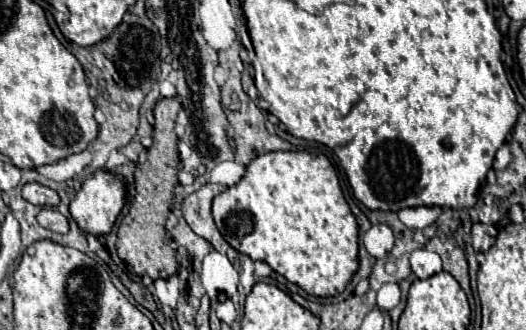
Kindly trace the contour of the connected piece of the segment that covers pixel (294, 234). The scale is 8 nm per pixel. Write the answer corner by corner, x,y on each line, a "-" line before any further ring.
271,151
247,165
243,179
213,199
213,217
225,241
255,261
265,261
275,273
297,283
309,295
333,297
345,291
359,269
359,227
351,213
339,177
323,153

